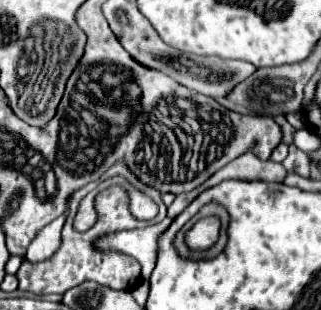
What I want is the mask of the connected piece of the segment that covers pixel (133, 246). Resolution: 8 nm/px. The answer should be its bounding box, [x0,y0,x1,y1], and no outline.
[97,218,171,280]

